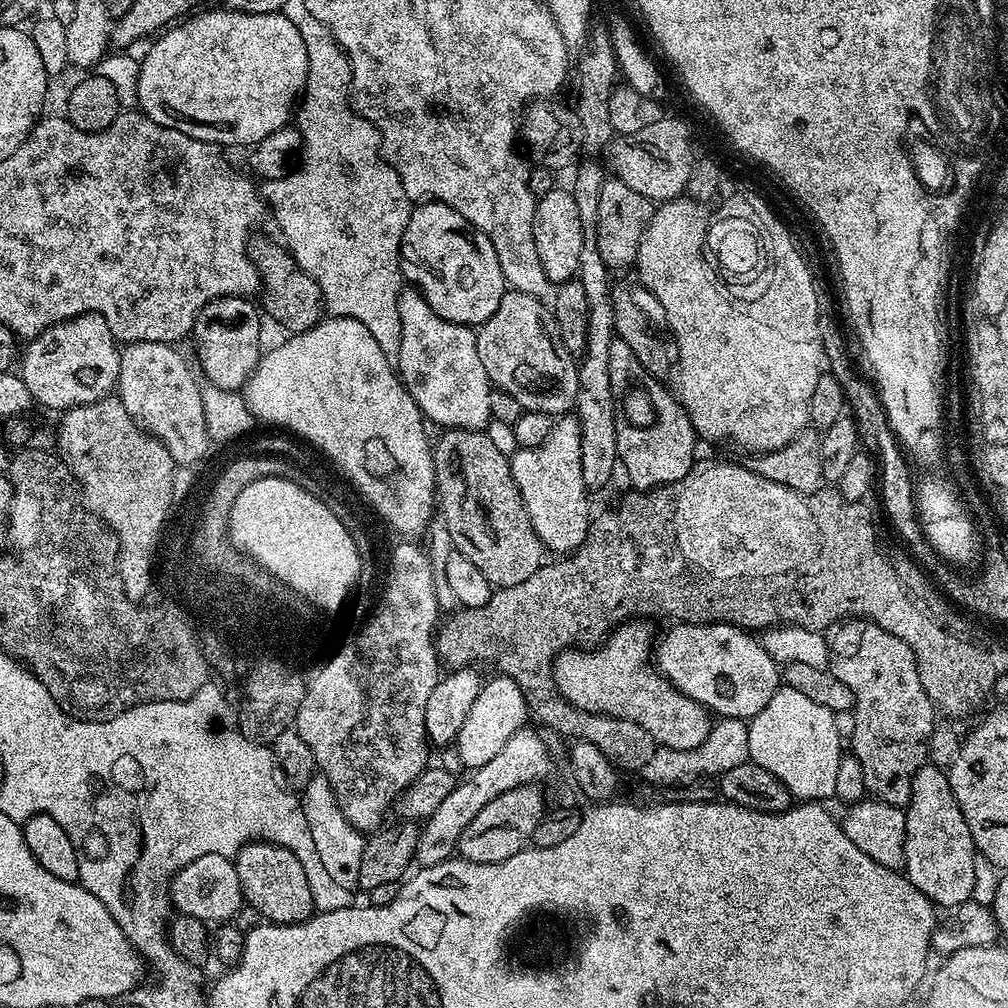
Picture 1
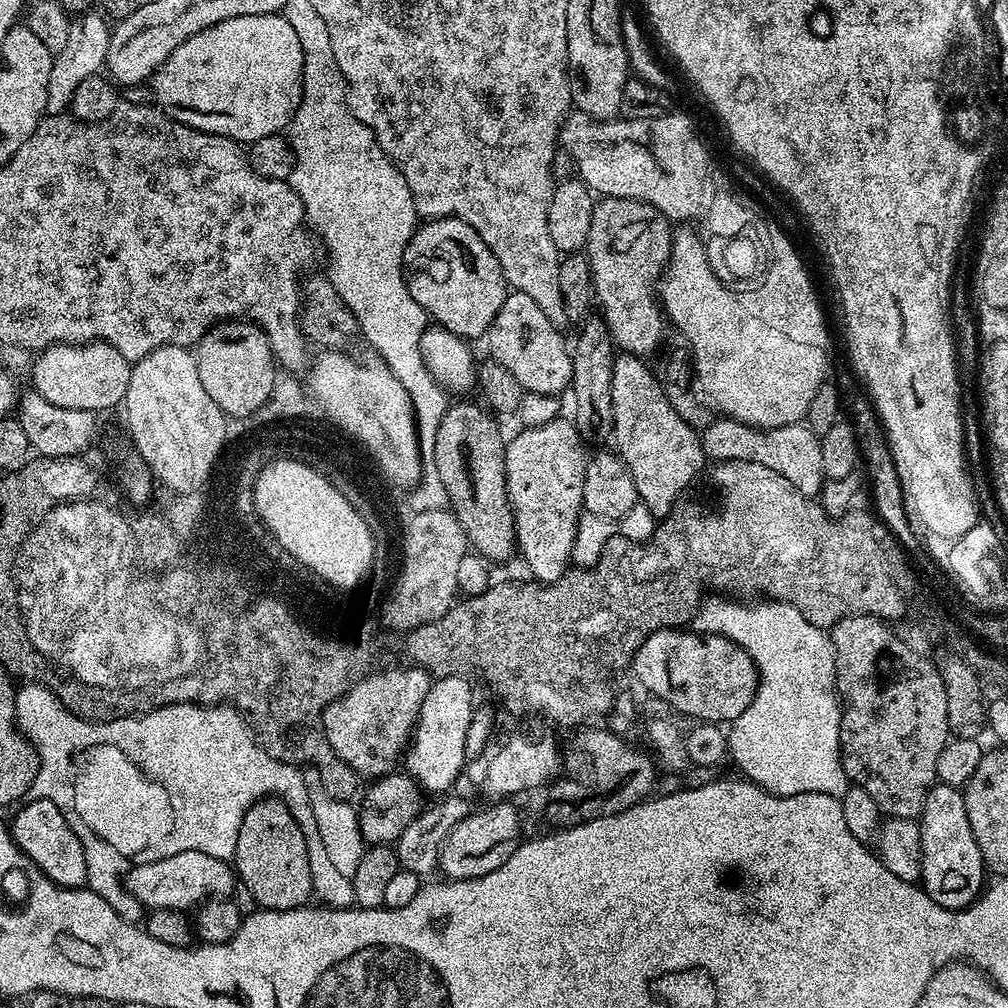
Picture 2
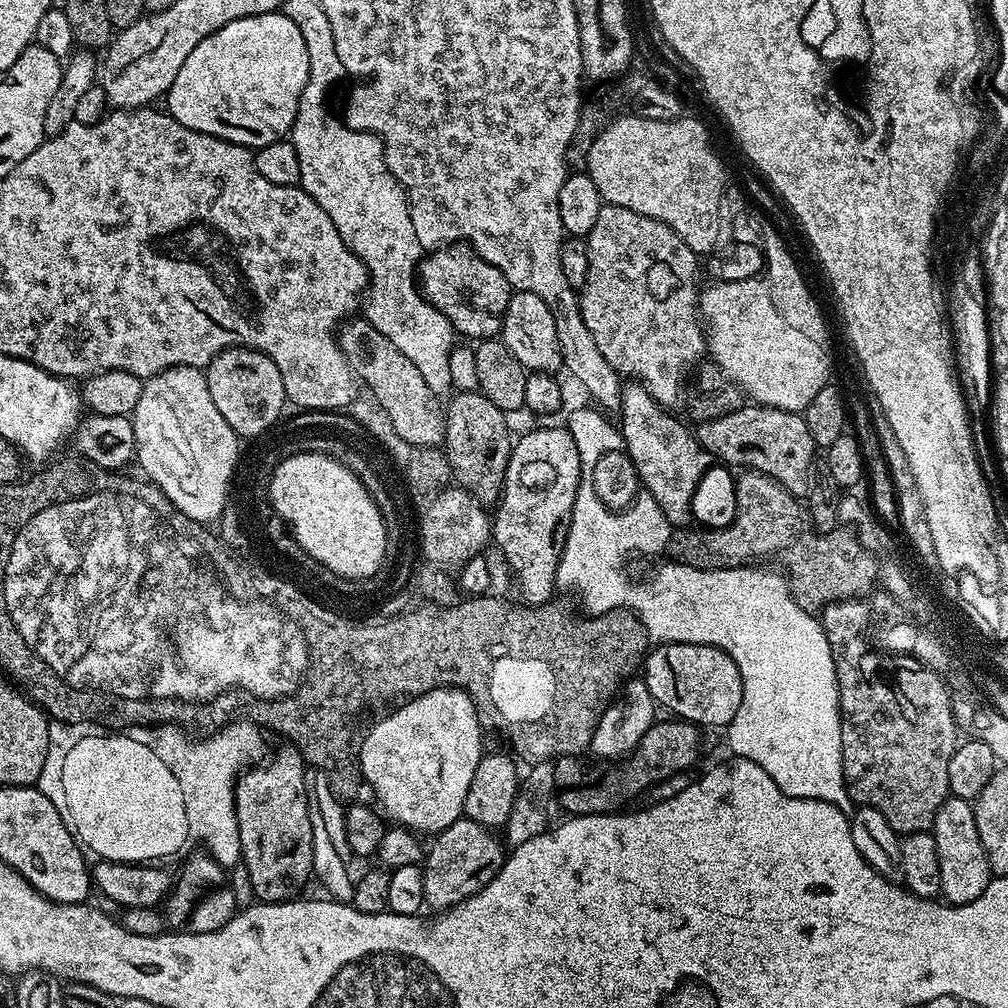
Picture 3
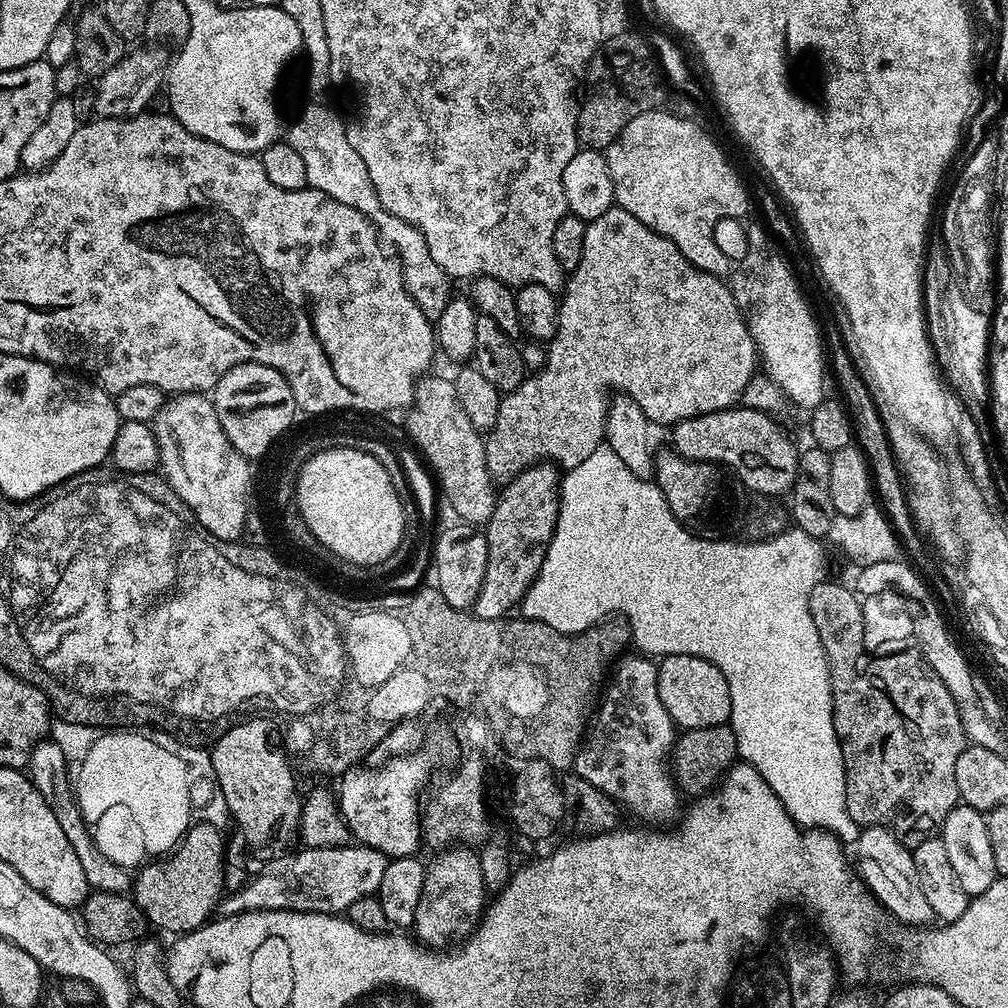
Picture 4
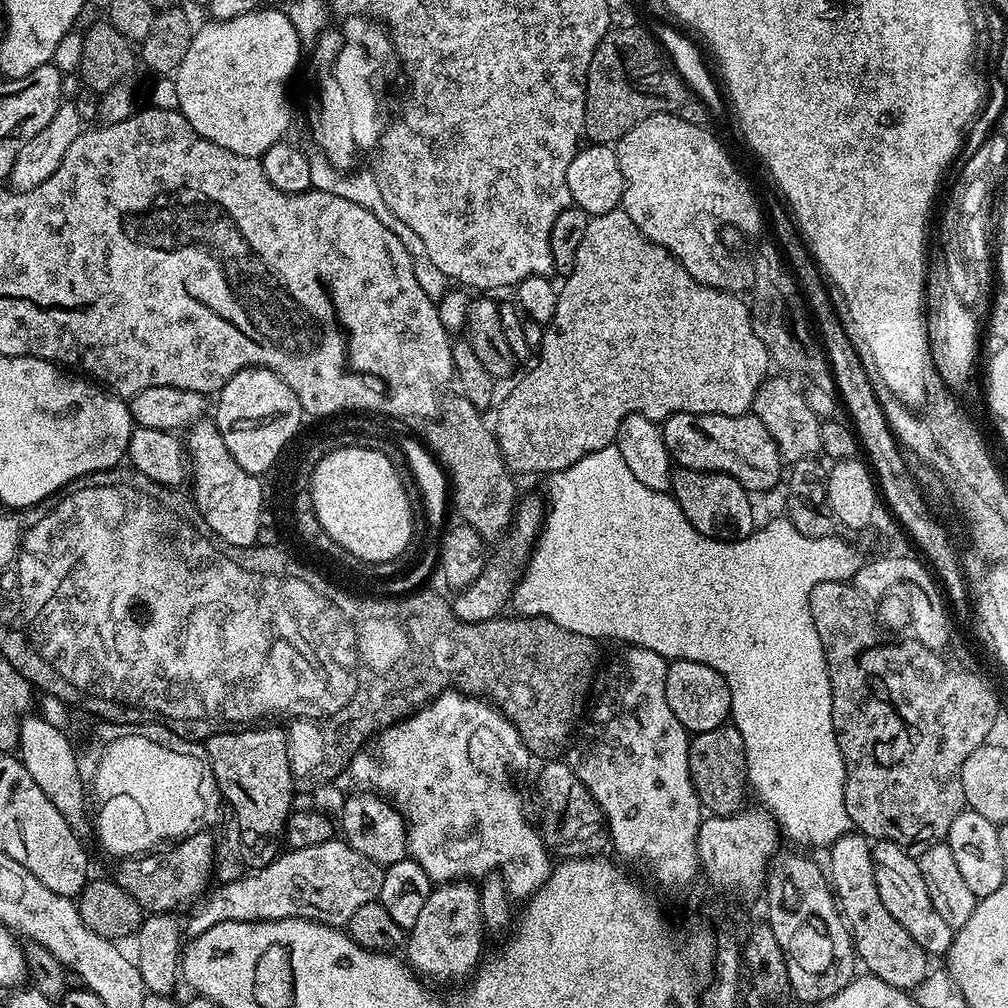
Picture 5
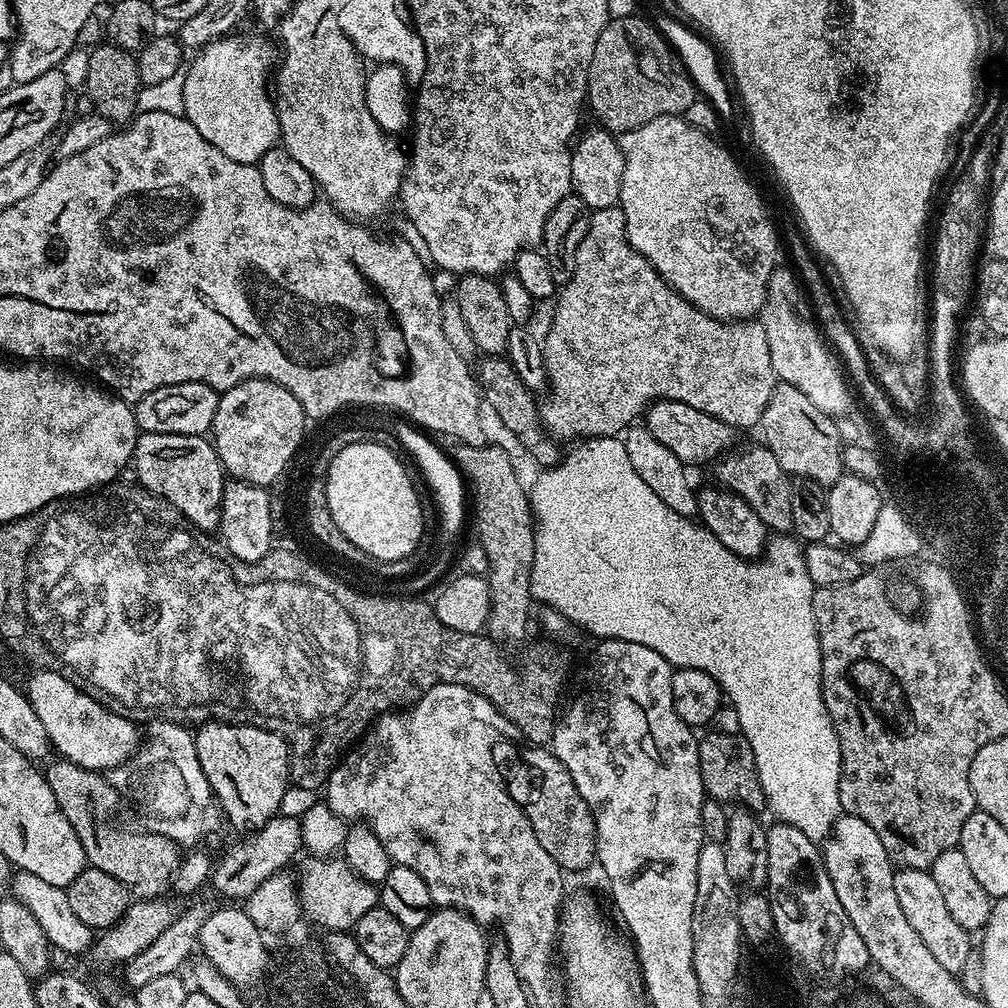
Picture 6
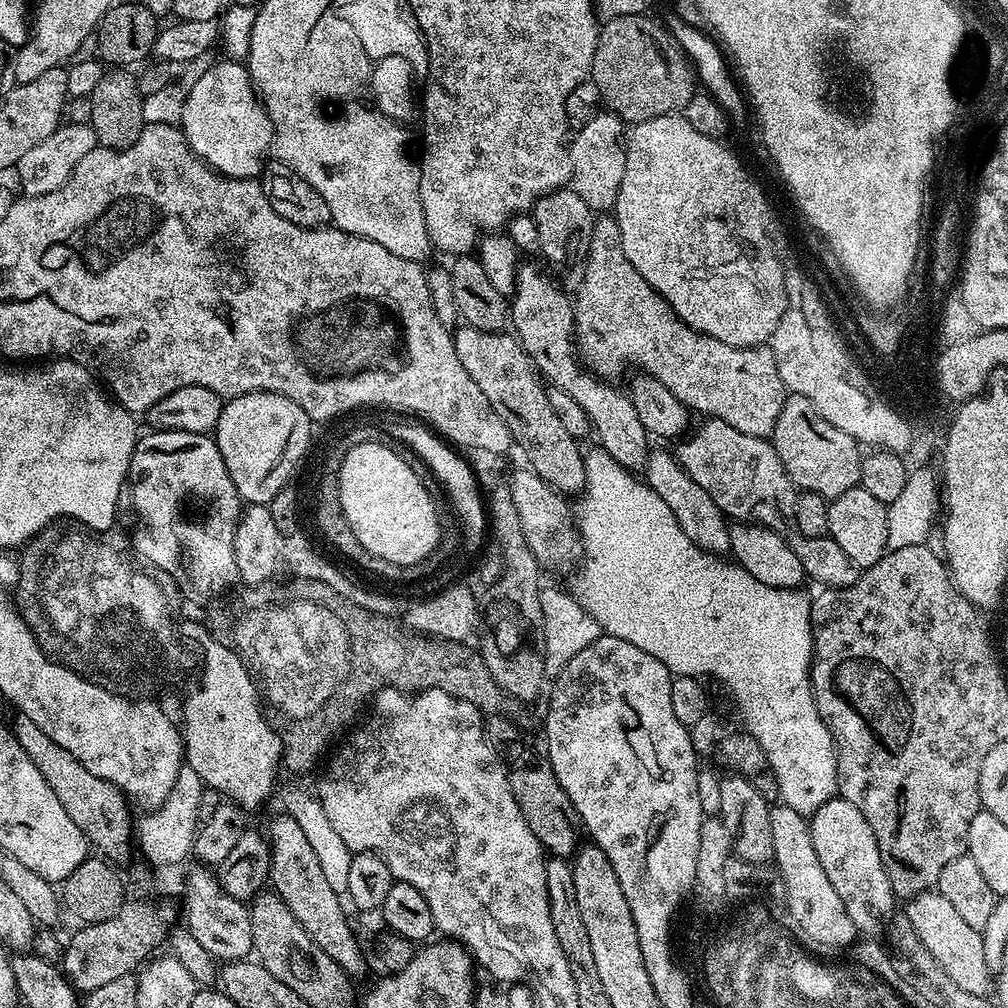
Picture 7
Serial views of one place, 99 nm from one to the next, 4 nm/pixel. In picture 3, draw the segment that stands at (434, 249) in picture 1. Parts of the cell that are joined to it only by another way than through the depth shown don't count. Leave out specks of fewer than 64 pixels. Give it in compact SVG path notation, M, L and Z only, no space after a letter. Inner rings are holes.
M463 242L425 255L418 265L418 287L425 300L446 314L459 335L473 336L476 342L495 337L503 329L506 306L514 291L497 268Z

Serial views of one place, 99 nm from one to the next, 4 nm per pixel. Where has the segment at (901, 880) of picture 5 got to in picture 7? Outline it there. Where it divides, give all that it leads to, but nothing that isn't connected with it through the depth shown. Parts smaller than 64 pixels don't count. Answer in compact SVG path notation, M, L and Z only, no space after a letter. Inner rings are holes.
M929 890L913 896L906 904L906 915L914 934L934 954L934 962L950 974L950 979L966 994L988 996L994 988L994 974L986 966L986 950L982 950L983 931L974 926L966 926L961 916L954 910L954 905L938 890Z

